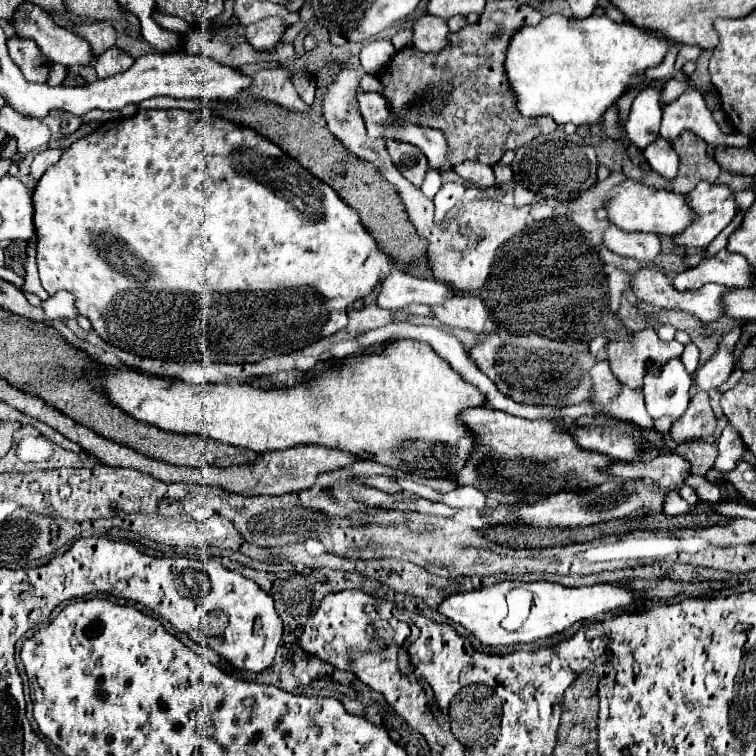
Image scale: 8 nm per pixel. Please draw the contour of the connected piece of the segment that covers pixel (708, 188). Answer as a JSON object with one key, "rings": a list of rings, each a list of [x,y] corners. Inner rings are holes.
{"rings":[[[701,181],[685,195],[685,201],[695,219],[687,229],[673,235],[673,245],[679,247],[707,247],[737,213],[733,191],[727,185],[711,185]]]}

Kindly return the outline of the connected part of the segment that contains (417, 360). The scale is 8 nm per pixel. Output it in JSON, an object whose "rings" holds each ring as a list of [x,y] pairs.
{"rings":[[[403,339],[387,345],[379,355],[363,355],[347,359],[339,369],[321,373],[313,387],[283,387],[259,389],[249,383],[239,385],[187,385],[183,381],[169,381],[137,371],[105,369],[109,399],[129,411],[135,419],[157,425],[165,431],[203,433],[219,443],[249,447],[253,451],[279,451],[297,445],[323,445],[333,449],[353,451],[361,459],[375,459],[423,477],[449,477],[461,471],[473,453],[475,435],[459,419],[461,411],[483,405],[485,393],[467,383],[447,359],[439,357],[429,343]]]}

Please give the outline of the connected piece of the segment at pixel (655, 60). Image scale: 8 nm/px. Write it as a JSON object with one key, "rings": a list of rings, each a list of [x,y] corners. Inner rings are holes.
{"rings":[[[547,15],[537,27],[523,27],[513,35],[505,71],[521,115],[547,115],[559,125],[595,125],[629,91],[631,79],[657,67],[667,51],[667,39],[645,33],[629,23],[615,23],[607,15],[591,15],[587,19]]]}

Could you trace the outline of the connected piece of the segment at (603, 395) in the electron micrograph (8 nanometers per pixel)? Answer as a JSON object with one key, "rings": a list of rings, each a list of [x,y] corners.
{"rings":[[[603,359],[601,363],[595,363],[595,367],[591,369],[591,379],[593,379],[593,393],[591,393],[589,401],[607,403],[609,399],[613,399],[617,395],[619,381],[611,373],[607,359]]]}

